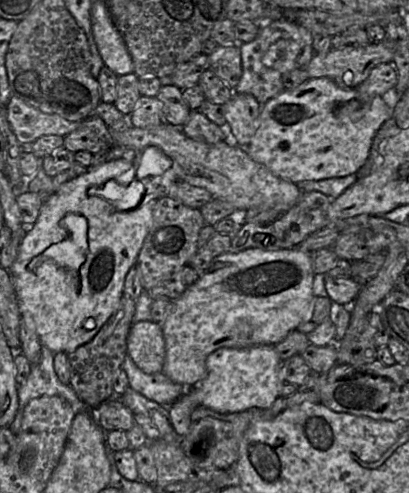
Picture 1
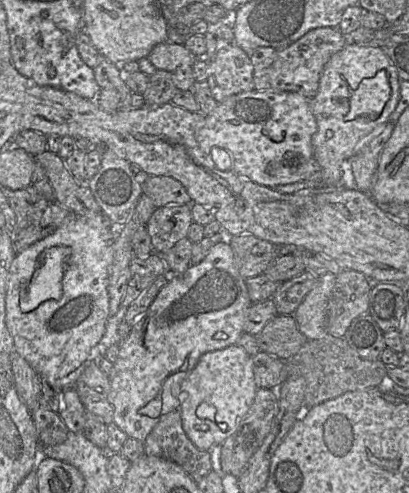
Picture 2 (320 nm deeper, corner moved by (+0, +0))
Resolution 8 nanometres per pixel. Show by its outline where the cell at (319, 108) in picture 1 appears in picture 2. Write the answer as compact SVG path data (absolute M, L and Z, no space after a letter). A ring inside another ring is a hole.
M252 90L234 94L218 103L218 106L205 116L205 124L196 132L200 149L210 158L213 147L228 150L232 156L232 172L255 183L270 188L306 181L321 180L321 168L314 157L313 135L317 132L316 118L311 110L310 99L292 91Z

